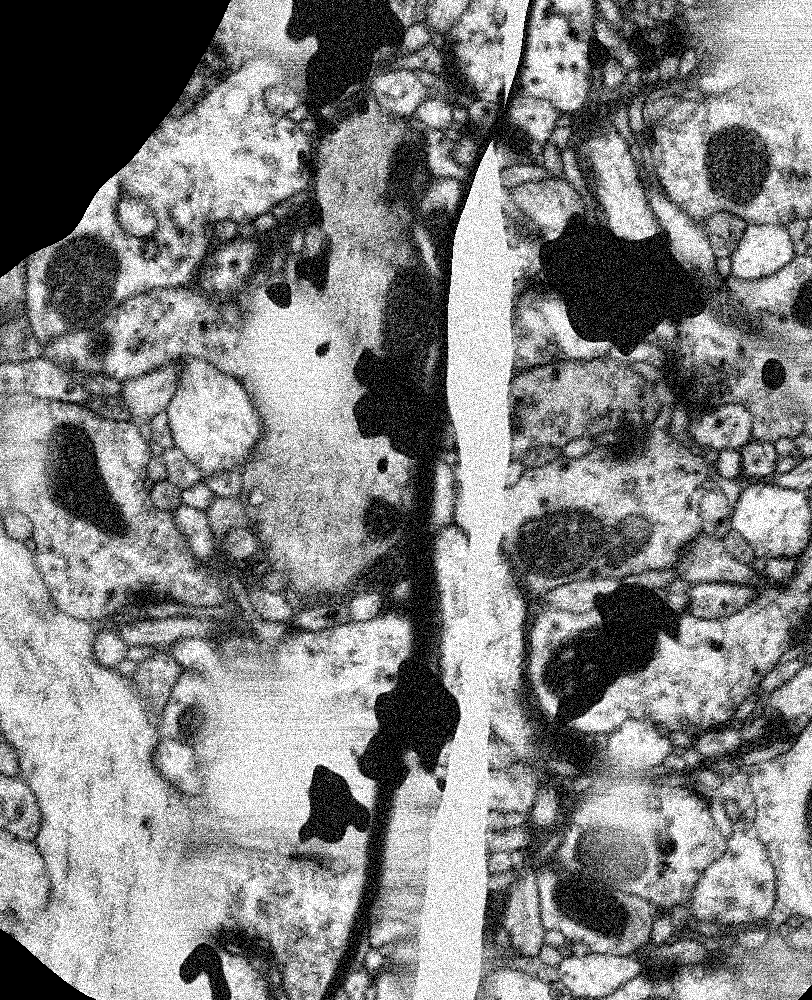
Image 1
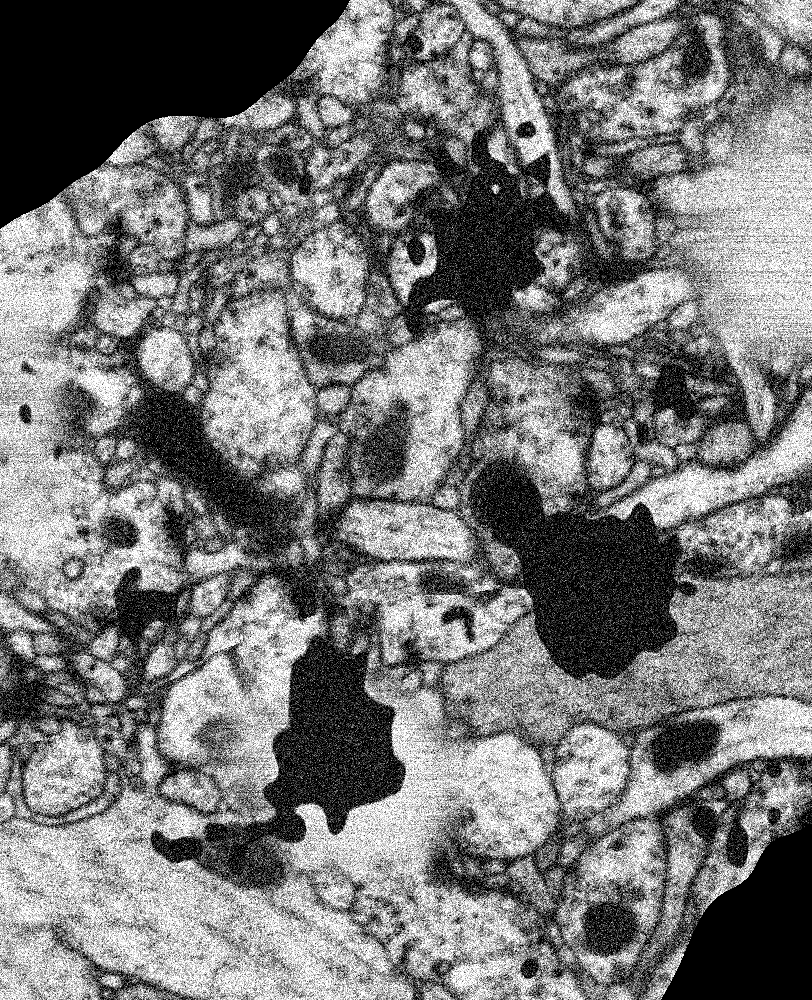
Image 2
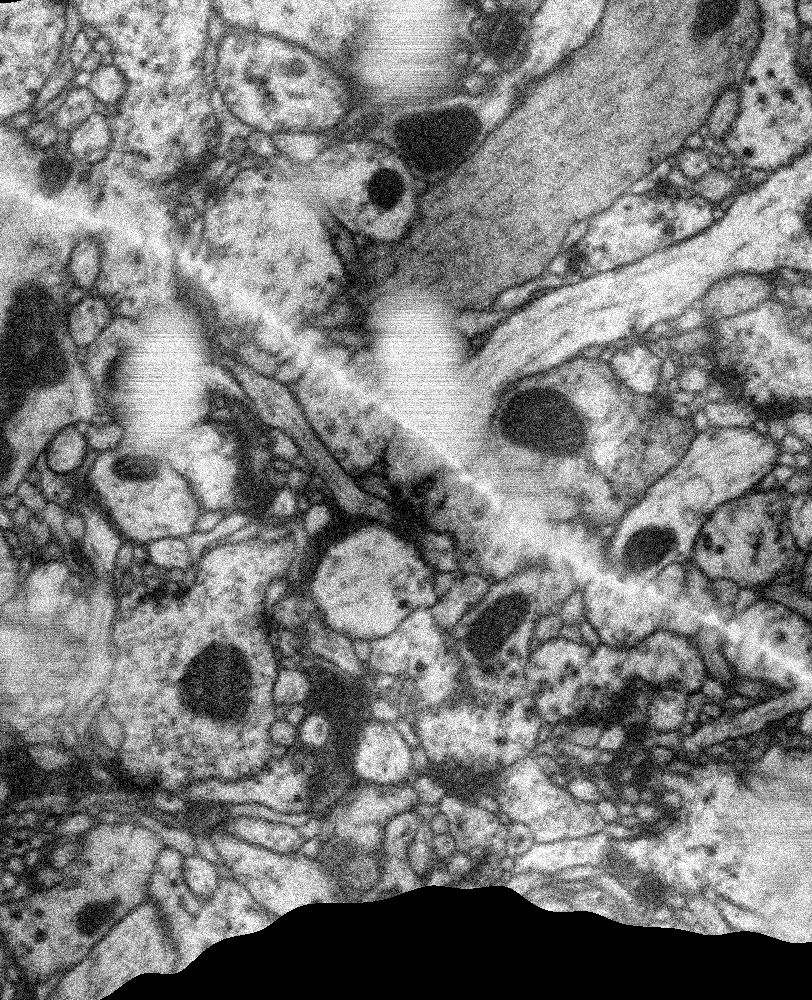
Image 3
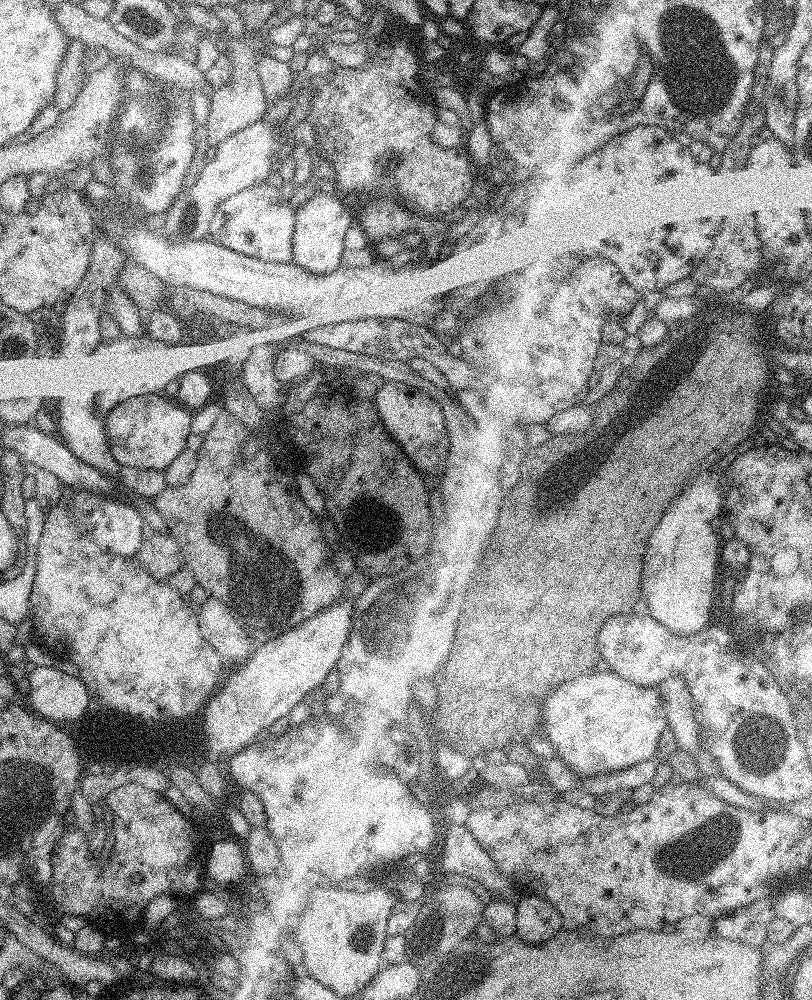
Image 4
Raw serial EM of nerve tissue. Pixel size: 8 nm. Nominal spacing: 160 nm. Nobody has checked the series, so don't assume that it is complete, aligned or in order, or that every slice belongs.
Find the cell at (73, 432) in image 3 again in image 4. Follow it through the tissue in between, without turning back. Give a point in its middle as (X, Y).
(396, 982)

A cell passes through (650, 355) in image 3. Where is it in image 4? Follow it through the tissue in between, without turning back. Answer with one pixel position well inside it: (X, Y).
(415, 419)

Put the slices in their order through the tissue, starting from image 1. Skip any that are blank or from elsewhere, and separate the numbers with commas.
1, 4, 2, 3

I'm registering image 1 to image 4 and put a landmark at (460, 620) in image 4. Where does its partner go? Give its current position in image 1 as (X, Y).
(403, 466)

